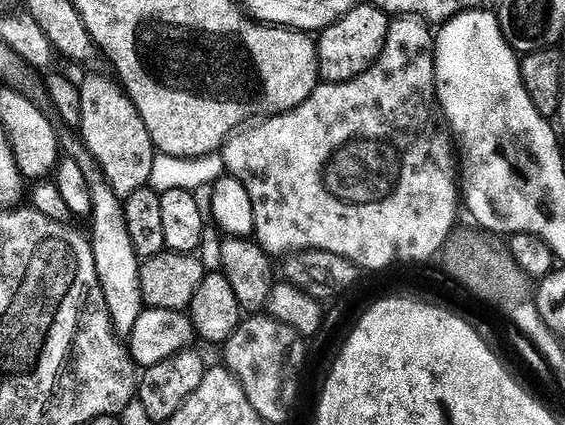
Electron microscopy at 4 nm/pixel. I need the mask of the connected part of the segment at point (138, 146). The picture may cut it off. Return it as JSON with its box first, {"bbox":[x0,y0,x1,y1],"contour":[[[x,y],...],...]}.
{"bbox":[79,73,157,199],"contour":[[[91,73],[81,81],[79,121],[83,125],[81,137],[84,144],[94,158],[99,159],[110,187],[119,198],[125,199],[150,182],[157,150],[145,127],[145,119],[141,119],[133,99],[120,82],[114,76],[111,77],[103,73]]]}

